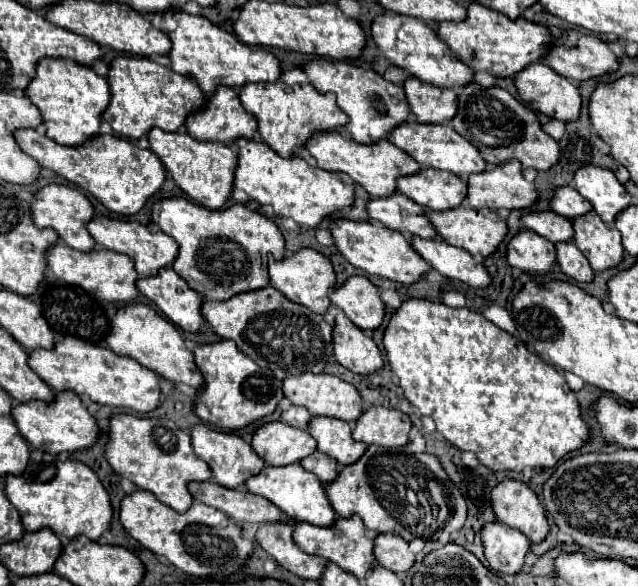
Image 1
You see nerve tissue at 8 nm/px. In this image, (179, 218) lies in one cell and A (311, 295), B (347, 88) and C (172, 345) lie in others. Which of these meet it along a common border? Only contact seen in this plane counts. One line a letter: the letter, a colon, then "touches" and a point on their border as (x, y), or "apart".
A: touches (267, 266)
B: apart
C: apart

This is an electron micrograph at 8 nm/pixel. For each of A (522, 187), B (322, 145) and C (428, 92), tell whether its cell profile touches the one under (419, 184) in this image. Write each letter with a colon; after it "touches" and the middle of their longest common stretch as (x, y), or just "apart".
A: touches (467, 191)
B: touches (406, 175)
C: apart

